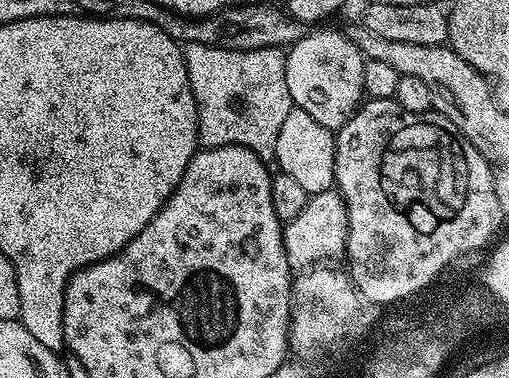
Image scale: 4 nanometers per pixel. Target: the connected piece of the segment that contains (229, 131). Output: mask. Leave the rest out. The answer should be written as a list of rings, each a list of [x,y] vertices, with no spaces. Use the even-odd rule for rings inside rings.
[[[194,41],[183,52],[197,104],[198,142],[206,149],[239,145],[262,159],[272,158],[279,127],[295,107],[287,87],[286,54],[281,49],[220,49]]]

